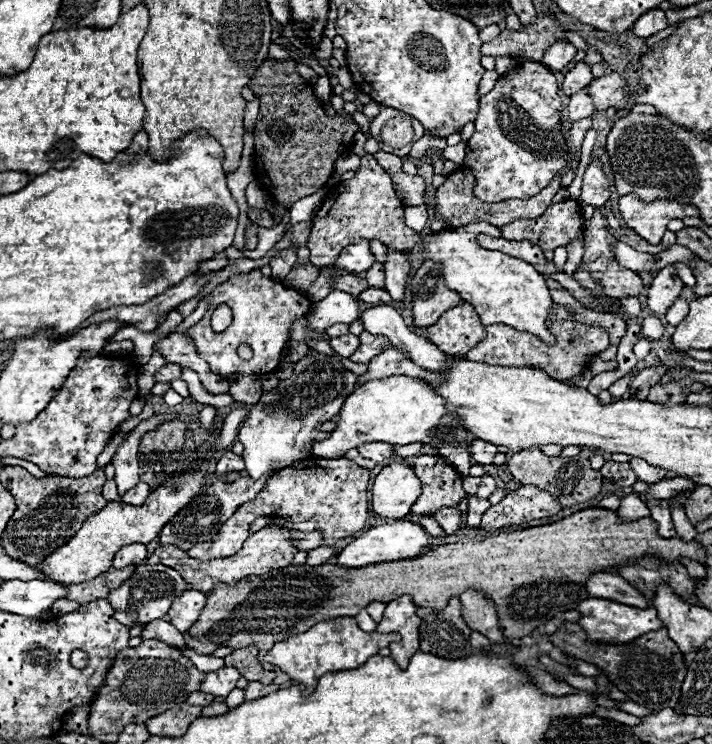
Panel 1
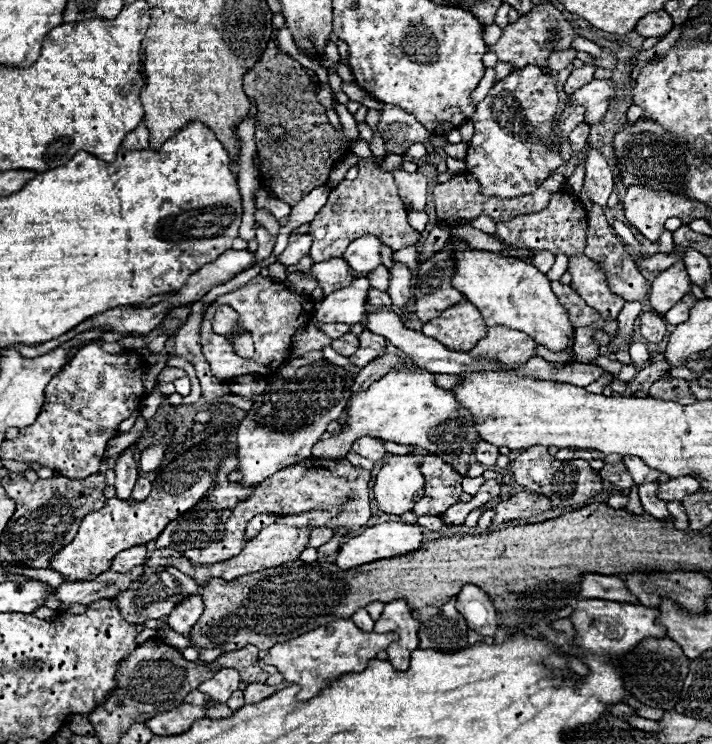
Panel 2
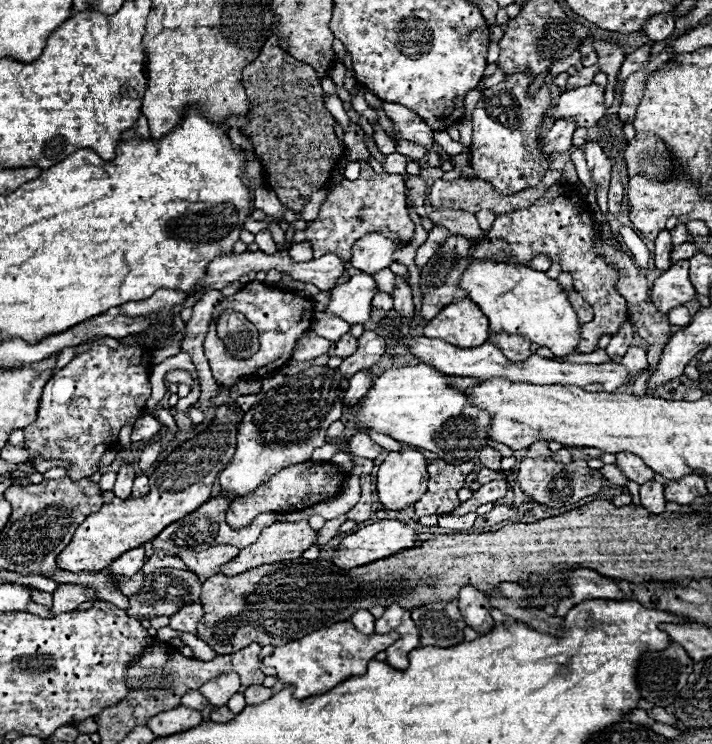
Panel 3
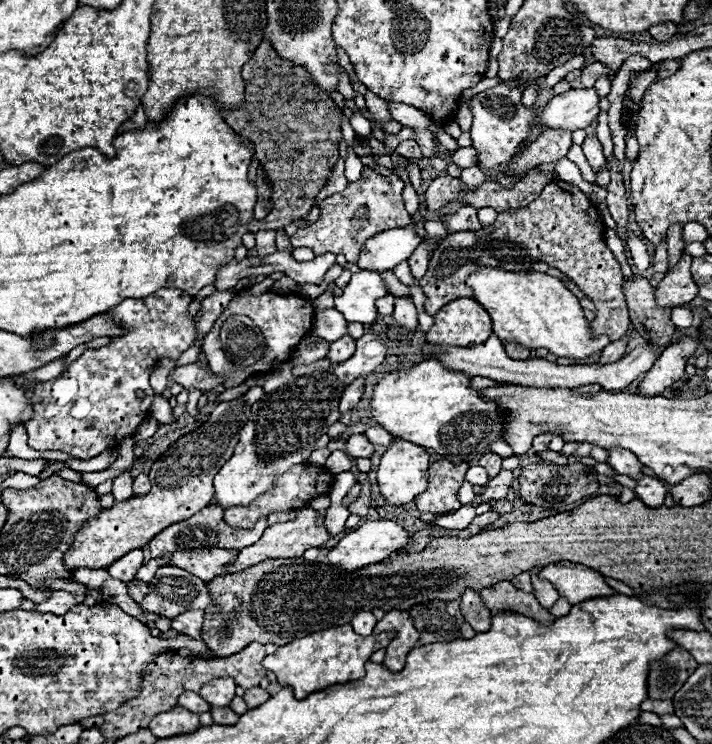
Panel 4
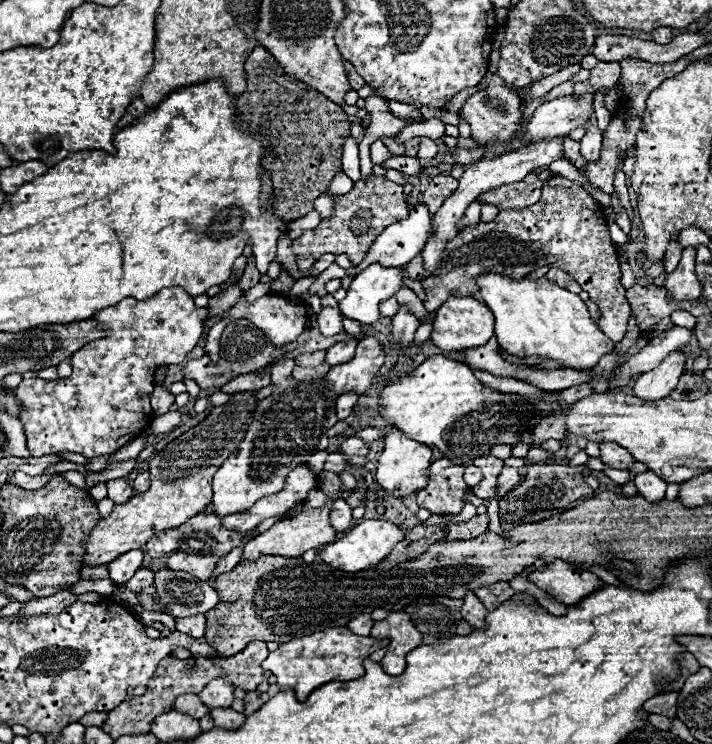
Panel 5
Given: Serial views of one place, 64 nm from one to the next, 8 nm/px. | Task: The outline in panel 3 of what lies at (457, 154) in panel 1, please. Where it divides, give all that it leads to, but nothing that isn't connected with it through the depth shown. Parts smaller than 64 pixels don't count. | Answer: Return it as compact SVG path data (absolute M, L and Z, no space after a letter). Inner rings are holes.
M434 132L434 140L436 140L436 142L442 146L442 150L444 150L446 154L450 154L450 156L460 154L460 152L464 152L464 150L466 150L460 142L452 140L446 132Z

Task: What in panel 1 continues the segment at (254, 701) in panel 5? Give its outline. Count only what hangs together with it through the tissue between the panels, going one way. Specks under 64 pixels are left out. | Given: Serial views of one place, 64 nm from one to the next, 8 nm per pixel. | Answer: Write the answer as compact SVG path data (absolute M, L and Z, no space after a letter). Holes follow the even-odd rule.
M250 682L248 686L246 686L246 700L256 700L256 698L260 698L260 696L266 696L266 694L272 694L280 689L279 685L270 684L270 686L266 686L266 684L260 684L260 682Z

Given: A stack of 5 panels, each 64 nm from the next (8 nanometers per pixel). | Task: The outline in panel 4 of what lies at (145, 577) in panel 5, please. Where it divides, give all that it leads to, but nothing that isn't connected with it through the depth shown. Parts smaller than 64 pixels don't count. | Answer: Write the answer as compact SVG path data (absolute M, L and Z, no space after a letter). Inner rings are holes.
M158 556L158 558L152 558L148 564L144 564L144 566L138 570L138 574L136 574L136 578L134 578L134 580L150 582L150 580L152 580L152 576L154 576L154 572L156 572L156 568L160 568L160 566L166 566L166 564L170 564L170 560L168 560L168 558L162 558L162 556Z

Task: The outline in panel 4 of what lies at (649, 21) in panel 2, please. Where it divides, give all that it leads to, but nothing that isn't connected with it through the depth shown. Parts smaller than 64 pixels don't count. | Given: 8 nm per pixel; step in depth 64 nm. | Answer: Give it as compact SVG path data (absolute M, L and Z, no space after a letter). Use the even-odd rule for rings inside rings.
M664 22L664 24L660 24L660 26L652 26L652 30L648 30L648 32L652 34L654 40L666 42L666 40L670 40L670 38L676 34L676 26L674 26L672 22Z

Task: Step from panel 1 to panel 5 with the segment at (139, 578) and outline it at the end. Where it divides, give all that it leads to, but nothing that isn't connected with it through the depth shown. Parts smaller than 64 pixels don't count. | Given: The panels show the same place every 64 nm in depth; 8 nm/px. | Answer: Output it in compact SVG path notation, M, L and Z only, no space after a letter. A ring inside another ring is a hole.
M168 568L156 572L154 588L174 618L206 614L220 602L218 592L208 582Z

